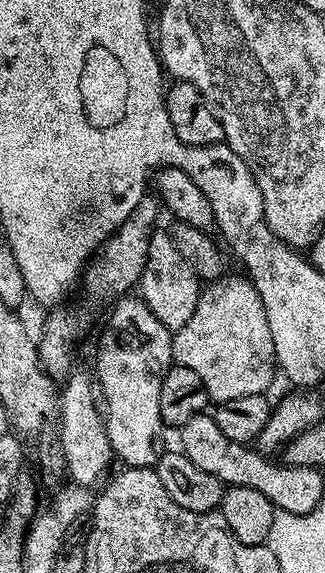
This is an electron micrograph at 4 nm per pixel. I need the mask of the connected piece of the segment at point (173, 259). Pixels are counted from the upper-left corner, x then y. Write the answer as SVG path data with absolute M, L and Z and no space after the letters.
M153 230L149 237L149 251L146 253L145 268L142 269L138 282L139 298L144 300L145 305L166 325L169 331L175 333L179 327L186 325L198 305L198 297L202 290L202 280L196 271L178 253L171 234L167 230Z

